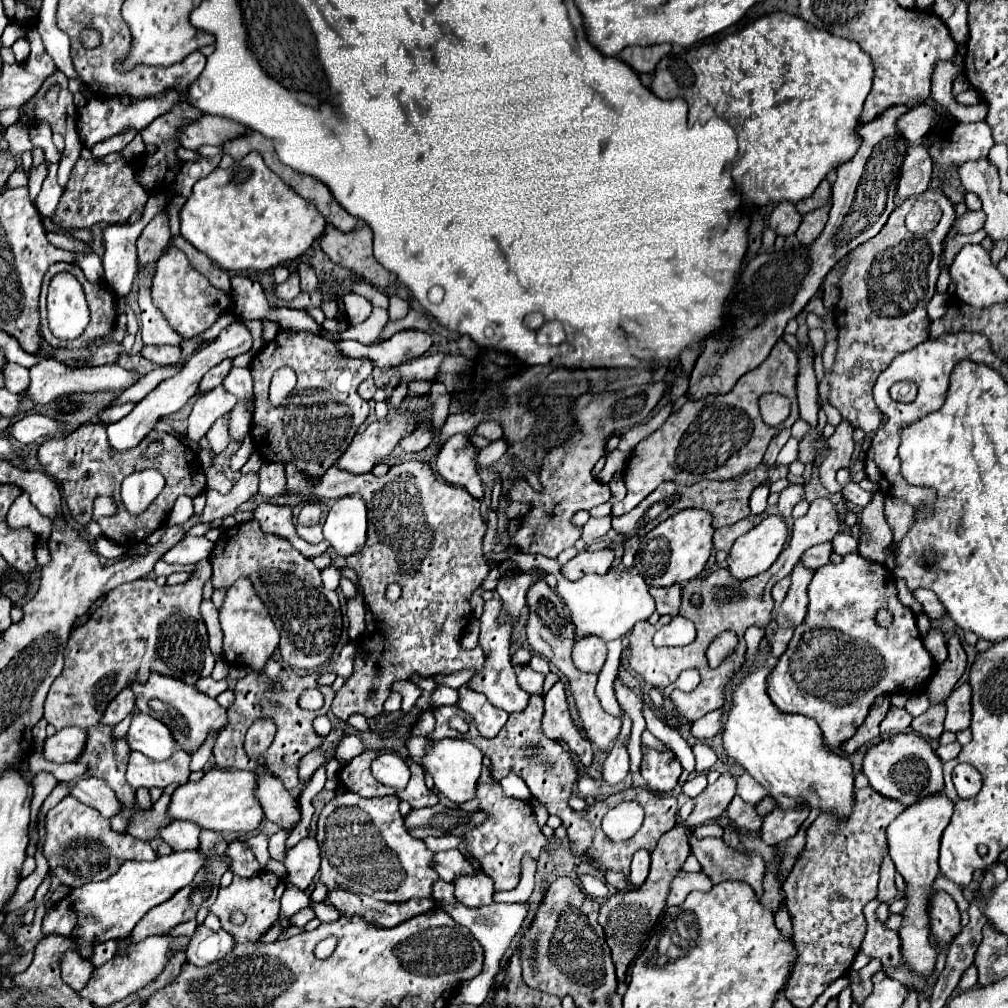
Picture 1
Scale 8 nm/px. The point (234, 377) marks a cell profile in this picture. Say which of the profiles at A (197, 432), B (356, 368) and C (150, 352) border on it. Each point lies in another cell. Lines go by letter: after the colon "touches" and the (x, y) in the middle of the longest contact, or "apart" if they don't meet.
A: touches (230, 392)
B: touches (252, 382)
C: apart

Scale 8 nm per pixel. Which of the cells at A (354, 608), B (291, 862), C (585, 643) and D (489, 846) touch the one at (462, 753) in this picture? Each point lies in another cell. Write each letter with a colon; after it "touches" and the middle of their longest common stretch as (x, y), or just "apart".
A: apart
B: apart
C: apart
D: touches (472, 797)

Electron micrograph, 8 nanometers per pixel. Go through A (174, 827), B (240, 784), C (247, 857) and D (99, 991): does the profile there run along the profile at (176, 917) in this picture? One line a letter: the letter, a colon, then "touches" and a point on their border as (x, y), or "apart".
A: touches (198, 838)
B: touches (212, 830)
C: touches (225, 858)
D: touches (139, 942)

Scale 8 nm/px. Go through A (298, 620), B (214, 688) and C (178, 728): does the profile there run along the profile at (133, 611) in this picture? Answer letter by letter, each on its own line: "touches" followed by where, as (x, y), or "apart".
A: touches (211, 568)
B: touches (201, 679)
C: touches (161, 675)

